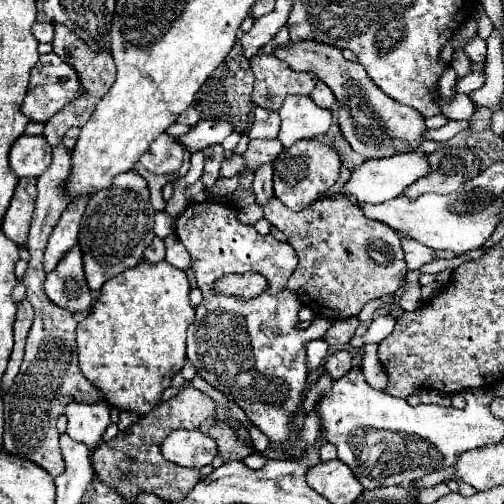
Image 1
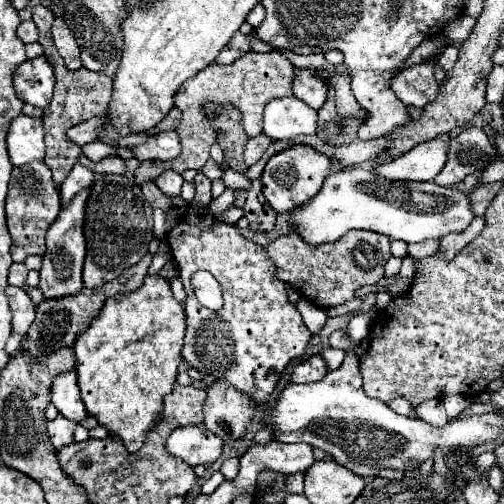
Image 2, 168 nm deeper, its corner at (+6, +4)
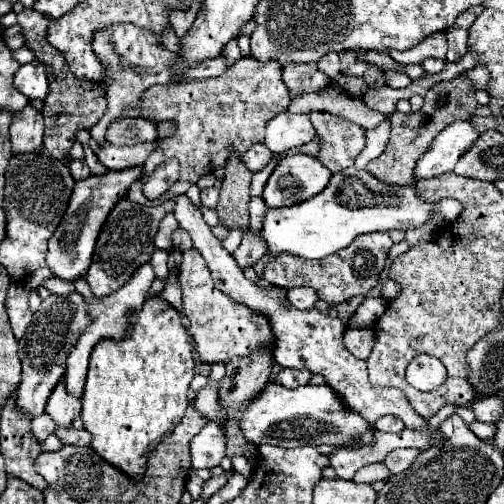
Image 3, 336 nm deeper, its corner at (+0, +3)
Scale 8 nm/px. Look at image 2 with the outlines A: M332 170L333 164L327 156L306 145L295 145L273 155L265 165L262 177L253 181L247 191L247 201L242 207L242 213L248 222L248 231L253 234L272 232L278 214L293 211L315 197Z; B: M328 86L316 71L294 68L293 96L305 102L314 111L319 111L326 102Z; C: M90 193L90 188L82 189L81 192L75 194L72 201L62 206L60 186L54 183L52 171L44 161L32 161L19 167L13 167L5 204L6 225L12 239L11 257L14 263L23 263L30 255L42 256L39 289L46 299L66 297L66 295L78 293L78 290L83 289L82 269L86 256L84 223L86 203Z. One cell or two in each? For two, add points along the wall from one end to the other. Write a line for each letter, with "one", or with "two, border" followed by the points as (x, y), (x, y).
A: two, border (260, 179), (262, 196), (277, 214)
B: one
C: two, border (62, 206), (58, 215), (45, 231), (45, 251), (42, 256)

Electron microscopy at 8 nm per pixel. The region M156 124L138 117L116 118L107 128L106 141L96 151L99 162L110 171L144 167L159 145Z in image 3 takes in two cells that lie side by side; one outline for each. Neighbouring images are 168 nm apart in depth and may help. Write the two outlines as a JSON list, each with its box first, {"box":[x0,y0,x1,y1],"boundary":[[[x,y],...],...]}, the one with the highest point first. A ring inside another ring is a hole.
[{"box":[106,117,158,145],"boundary":[[[119,117],[107,128],[106,142],[116,145],[138,145],[158,139],[156,124],[150,119]]]},{"box":[96,139,159,171],"boundary":[[[159,139],[138,145],[116,145],[105,141],[96,151],[96,157],[110,171],[144,167],[147,158],[151,156],[157,145]]]}]

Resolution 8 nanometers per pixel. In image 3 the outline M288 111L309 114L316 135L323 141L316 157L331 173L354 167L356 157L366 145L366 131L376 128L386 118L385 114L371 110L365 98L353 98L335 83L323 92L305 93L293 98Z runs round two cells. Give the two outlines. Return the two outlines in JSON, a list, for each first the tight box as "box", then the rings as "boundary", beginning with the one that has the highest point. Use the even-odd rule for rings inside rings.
[{"box":[288,83,386,131],"boundary":[[[335,83],[323,92],[305,93],[293,98],[288,111],[306,114],[313,111],[328,112],[354,122],[366,131],[376,128],[386,118],[385,114],[371,110],[365,98],[353,98]]]},{"box":[309,111,366,173],"boundary":[[[313,111],[309,118],[323,145],[317,158],[331,173],[354,167],[356,157],[366,145],[366,130],[328,112]]]}]

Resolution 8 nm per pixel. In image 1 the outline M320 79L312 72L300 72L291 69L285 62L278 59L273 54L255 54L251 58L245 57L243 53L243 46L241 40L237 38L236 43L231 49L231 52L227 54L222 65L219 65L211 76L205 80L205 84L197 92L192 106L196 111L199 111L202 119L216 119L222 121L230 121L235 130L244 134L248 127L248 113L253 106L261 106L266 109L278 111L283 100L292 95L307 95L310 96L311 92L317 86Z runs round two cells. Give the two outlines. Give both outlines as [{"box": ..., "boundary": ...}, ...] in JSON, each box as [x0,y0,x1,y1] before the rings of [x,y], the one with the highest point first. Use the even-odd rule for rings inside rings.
[{"box":[192,40,254,134],"boundary":[[[241,40],[236,43],[227,54],[222,65],[219,65],[211,76],[205,80],[205,84],[197,92],[192,106],[199,111],[202,119],[216,119],[230,121],[235,130],[244,134],[248,127],[248,113],[252,109],[252,91],[254,88],[254,73],[252,73],[249,58],[243,53]]]},{"box":[249,54,320,111],"boundary":[[[255,54],[249,61],[255,76],[252,91],[255,107],[278,111],[289,96],[310,96],[320,81],[315,73],[295,71],[273,54]]]}]

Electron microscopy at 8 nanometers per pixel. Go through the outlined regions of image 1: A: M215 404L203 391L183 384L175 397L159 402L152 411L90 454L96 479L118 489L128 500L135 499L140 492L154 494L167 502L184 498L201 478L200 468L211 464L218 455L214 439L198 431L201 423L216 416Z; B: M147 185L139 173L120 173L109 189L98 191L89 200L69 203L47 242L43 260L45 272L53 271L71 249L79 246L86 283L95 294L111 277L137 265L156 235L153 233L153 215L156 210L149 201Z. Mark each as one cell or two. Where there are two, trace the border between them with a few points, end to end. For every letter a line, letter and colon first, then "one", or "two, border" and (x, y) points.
A: two, border (197, 429), (175, 429), (162, 441), (160, 451), (171, 463), (194, 467), (199, 470)
B: two, border (88, 200), (79, 222), (77, 232), (78, 245)

